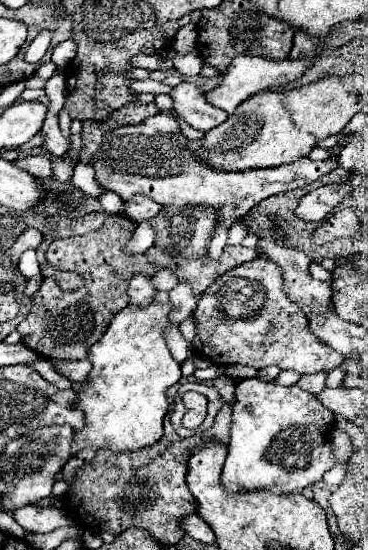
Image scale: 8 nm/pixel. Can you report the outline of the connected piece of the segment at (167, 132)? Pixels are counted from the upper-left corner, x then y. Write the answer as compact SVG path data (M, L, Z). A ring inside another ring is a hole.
M166 112L146 118L138 126L116 128L110 136L104 136L98 152L92 156L96 182L104 186L104 190L116 192L124 202L130 202L134 196L140 194L148 196L160 206L204 204L222 208L222 218L226 226L230 226L240 214L246 214L260 200L310 184L336 168L334 158L326 162L314 162L304 156L296 162L288 162L278 168L224 172L216 168L212 170L208 164L200 162L188 146L190 138L182 134L178 116Z

